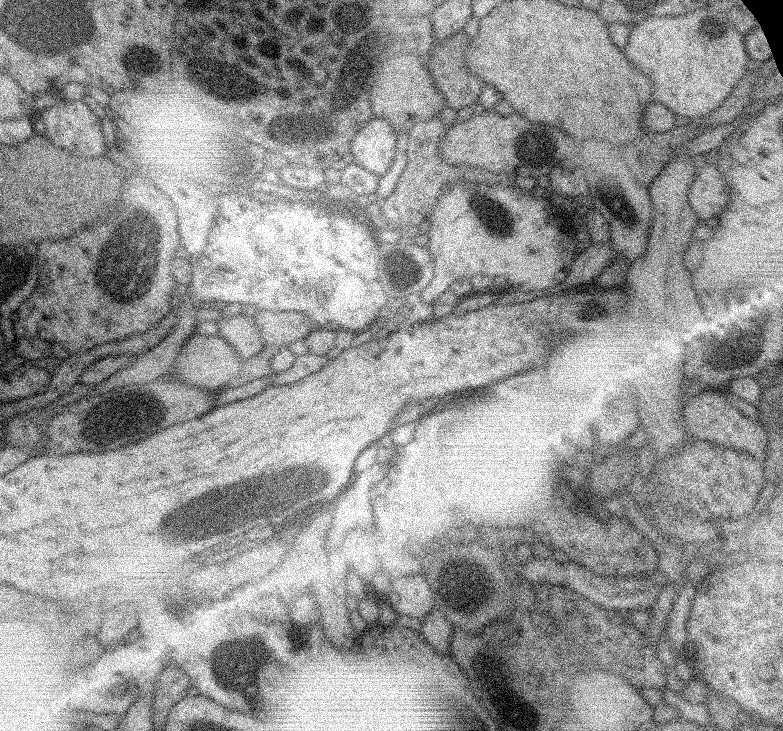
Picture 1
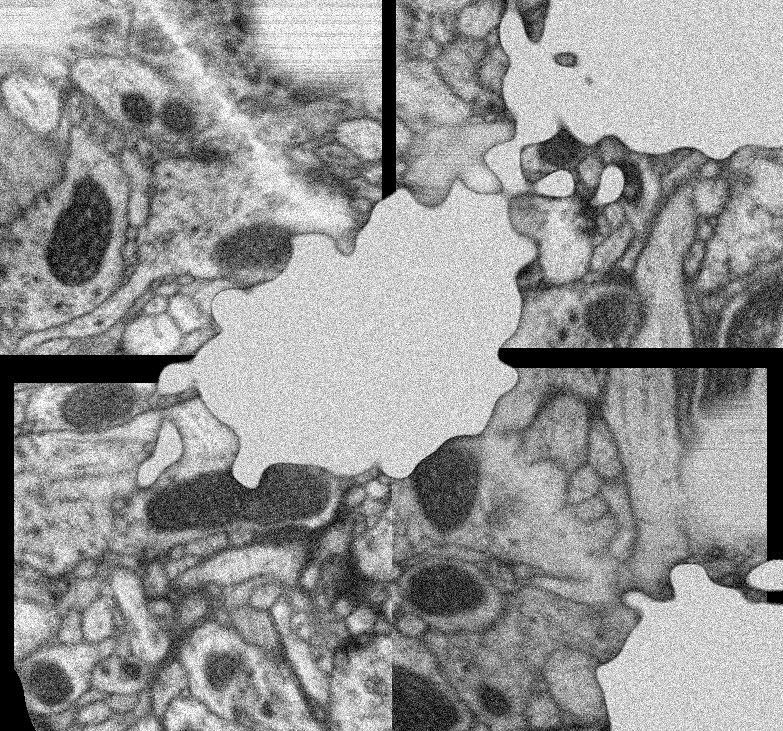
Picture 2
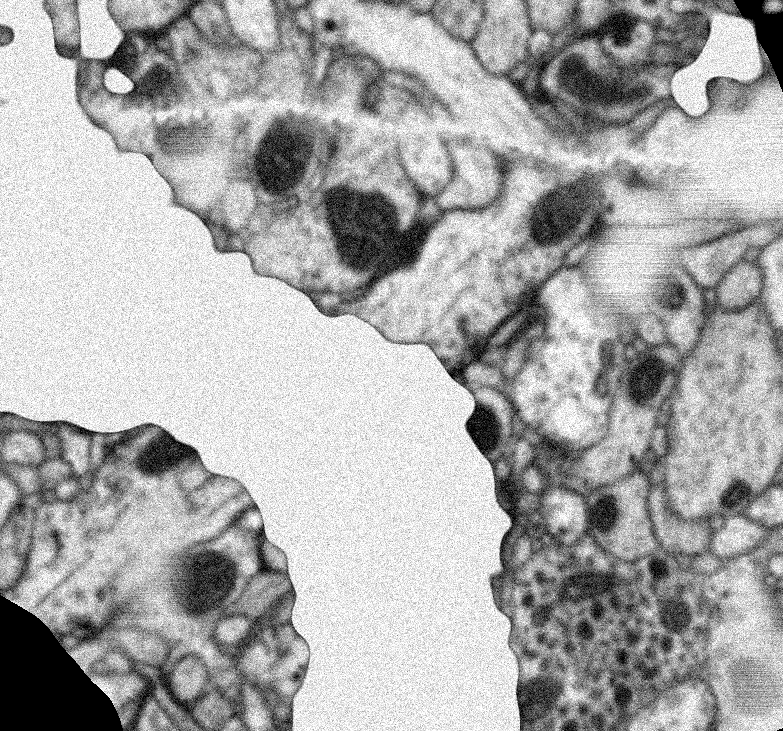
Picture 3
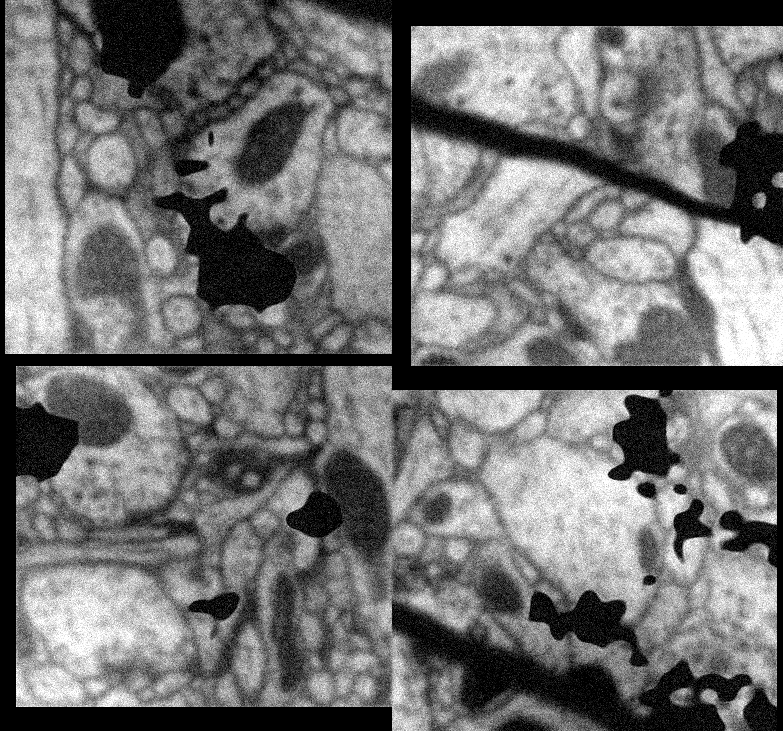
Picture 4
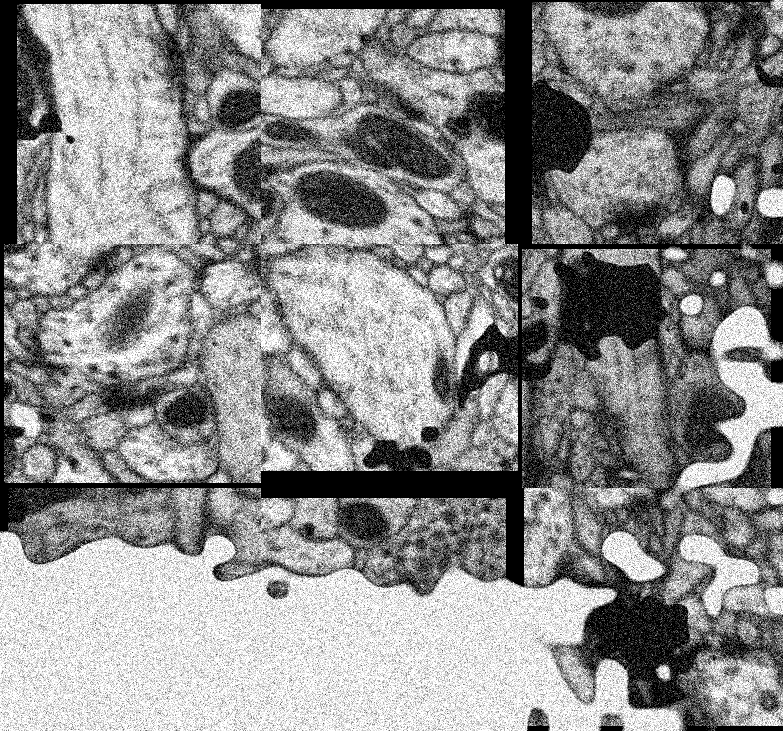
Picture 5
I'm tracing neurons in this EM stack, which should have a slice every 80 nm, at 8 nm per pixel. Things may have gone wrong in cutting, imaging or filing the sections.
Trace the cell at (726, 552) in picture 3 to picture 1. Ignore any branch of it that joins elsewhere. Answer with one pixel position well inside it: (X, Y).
(452, 16)

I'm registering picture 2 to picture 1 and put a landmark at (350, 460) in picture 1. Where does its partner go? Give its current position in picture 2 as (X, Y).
(342, 487)

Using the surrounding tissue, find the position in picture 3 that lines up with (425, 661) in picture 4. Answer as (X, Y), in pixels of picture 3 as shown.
(467, 363)

